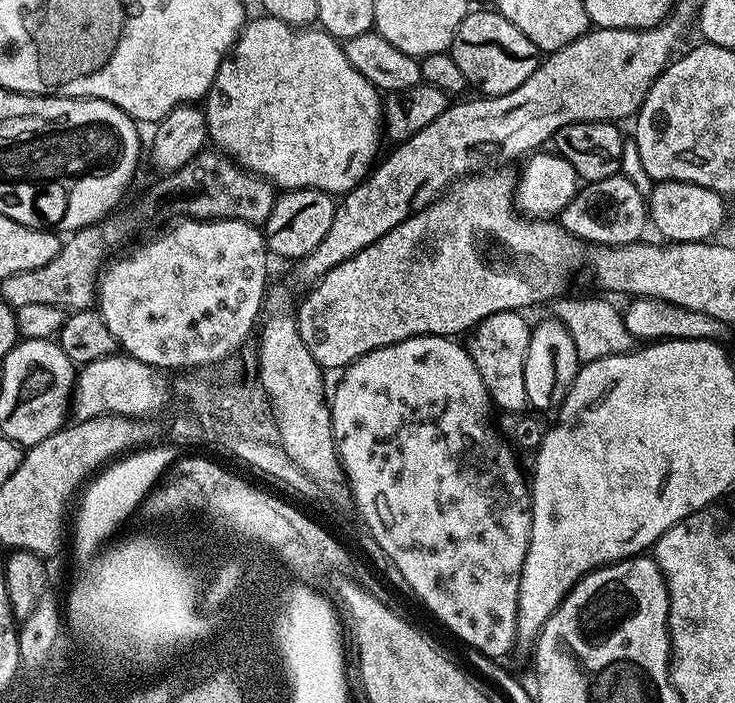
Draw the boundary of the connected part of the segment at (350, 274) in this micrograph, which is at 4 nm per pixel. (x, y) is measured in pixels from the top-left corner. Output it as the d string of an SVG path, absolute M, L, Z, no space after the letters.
M489 170L475 176L465 176L463 180L456 181L430 207L423 208L421 212L412 213L401 224L394 226L394 230L382 234L382 238L378 238L378 242L366 246L366 250L358 250L358 254L354 254L354 258L346 258L346 262L334 266L334 270L330 270L323 278L311 285L307 289L308 297L304 301L303 299L299 301L296 310L296 326L306 350L310 350L314 362L318 362L321 369L324 370L329 370L328 368L343 370L353 360L357 360L367 352L373 352L382 346L397 344L406 338L415 336L460 338L475 328L477 324L482 323L490 314L525 310L524 308L530 307L531 304L540 304L543 300L555 301L563 293L560 291L567 286L568 275L571 274L572 268L578 267L583 262L586 245L583 240L570 235L560 227L559 223L553 222L551 219L525 218L521 215L514 203L516 184L517 177L513 174L511 176L508 170Z

